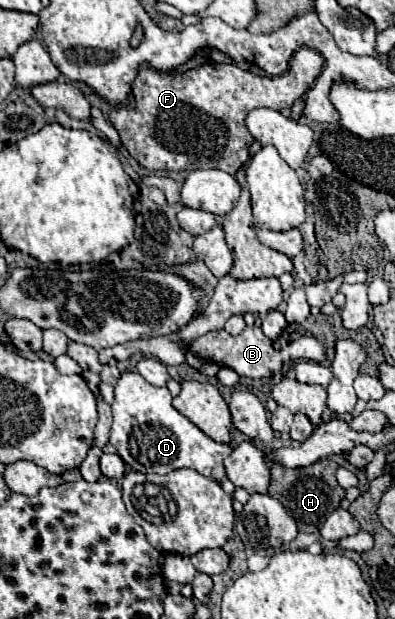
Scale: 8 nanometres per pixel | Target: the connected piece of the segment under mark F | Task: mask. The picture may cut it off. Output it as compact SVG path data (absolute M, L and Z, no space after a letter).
M299 48L293 56L293 64L279 76L257 76L249 70L241 70L235 64L205 64L183 74L157 72L151 68L139 70L133 82L135 106L119 106L111 110L111 124L117 128L125 150L147 170L197 170L217 168L235 174L249 160L249 146L253 136L245 126L245 118L255 108L283 110L301 98L307 88L317 80L323 68L323 56L311 48Z

